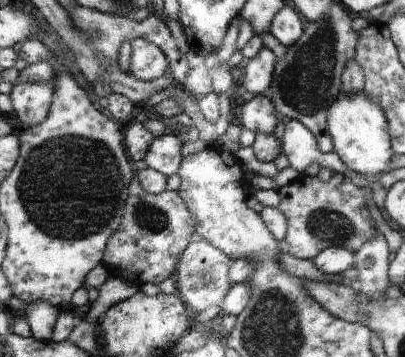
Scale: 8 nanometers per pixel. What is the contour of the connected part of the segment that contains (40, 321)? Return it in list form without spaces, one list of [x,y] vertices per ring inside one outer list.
[[[46,300],[26,303],[28,322],[31,324],[34,338],[43,341],[53,340],[62,309]]]

